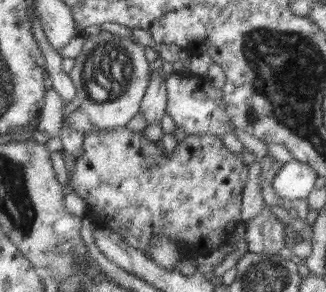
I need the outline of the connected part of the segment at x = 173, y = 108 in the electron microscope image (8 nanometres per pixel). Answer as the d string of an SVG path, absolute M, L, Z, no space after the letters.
M172 72L167 85L167 108L166 112L178 127L182 127L187 135L215 135L222 139L226 133L234 133L237 130L232 125L225 110L225 103L222 97L223 91L215 88L206 75L193 75Z

